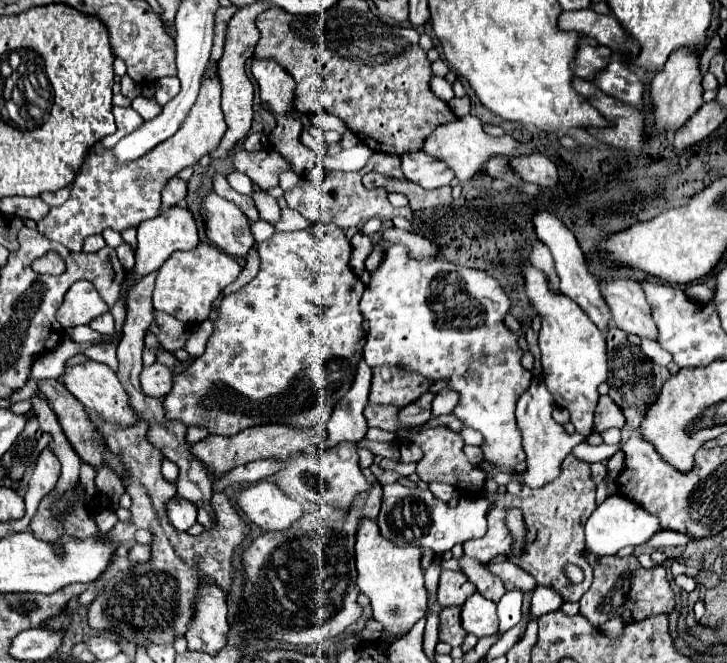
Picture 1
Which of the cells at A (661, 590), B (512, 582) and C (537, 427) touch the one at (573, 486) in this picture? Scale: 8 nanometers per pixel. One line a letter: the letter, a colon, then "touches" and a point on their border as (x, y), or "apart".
A: touches (592, 574)
B: touches (524, 570)
C: touches (550, 480)

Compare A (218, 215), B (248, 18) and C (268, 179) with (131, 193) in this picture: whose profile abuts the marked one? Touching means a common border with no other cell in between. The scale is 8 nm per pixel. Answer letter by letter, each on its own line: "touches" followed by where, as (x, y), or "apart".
A: apart
B: touches (220, 107)
C: apart

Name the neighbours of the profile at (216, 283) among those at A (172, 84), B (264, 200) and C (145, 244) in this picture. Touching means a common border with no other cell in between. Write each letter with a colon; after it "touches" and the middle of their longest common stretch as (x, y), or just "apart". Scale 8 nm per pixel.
A: apart
B: apart
C: touches (174, 252)

